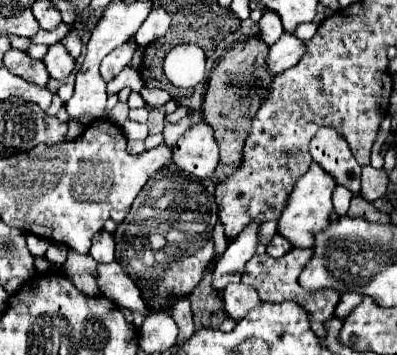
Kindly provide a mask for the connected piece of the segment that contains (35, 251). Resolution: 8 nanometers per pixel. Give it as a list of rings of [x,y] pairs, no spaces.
[[[32,233],[27,235],[27,248],[33,257],[37,255],[45,255],[48,247],[50,246],[50,241],[46,238],[39,237]]]

